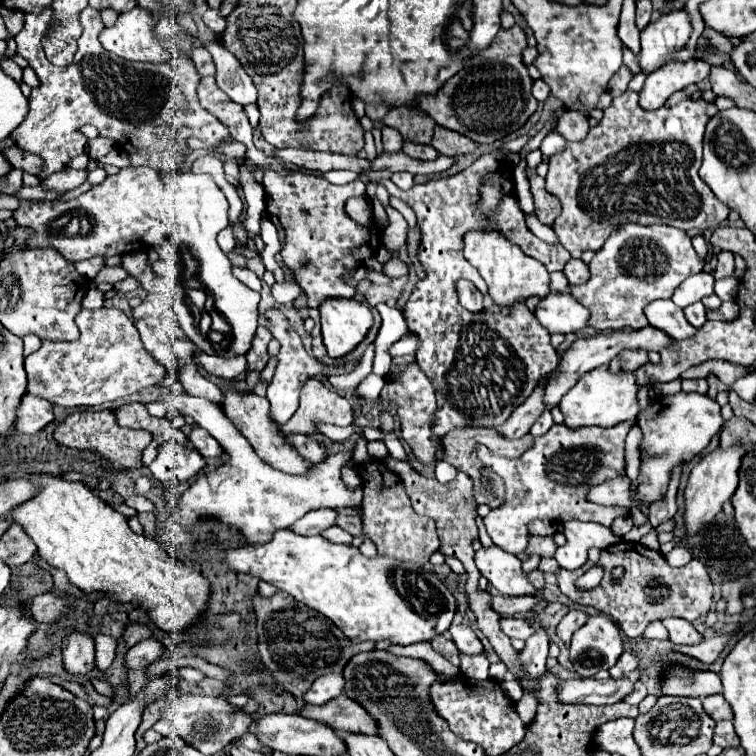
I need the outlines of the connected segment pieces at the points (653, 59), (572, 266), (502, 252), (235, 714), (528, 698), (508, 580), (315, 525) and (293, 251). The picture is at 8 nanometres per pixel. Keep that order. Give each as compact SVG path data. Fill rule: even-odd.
M684 11L668 13L658 21L650 23L642 33L642 49L638 53L638 63L642 73L652 73L666 63L674 51L682 49L692 33L690 19Z
M570 259L564 267L564 275L568 277L570 285L580 285L580 283L588 281L590 271L588 271L588 265L582 259Z
M482 229L482 231L468 231L464 235L464 257L472 263L482 279L488 285L488 293L496 305L512 305L518 299L528 299L530 295L546 297L550 293L548 283L550 275L542 263L528 257L518 245L510 243L500 231Z
M178 695L170 699L162 711L162 719L172 723L172 731L180 735L188 745L198 749L204 755L214 755L222 751L232 739L242 737L250 731L250 723L254 723L256 715L246 713L232 703L228 703L224 697L212 697L212 695Z
M526 689L521 700L516 703L516 713L518 713L518 717L522 719L524 727L528 727L528 725L534 721L536 709L538 709L538 697L536 697L536 691Z
M492 545L488 549L480 549L474 555L476 567L480 569L482 577L490 581L504 595L534 595L536 589L530 585L522 571L522 561L502 547Z
M316 509L298 519L290 529L298 535L320 535L324 529L336 525L336 517L334 509Z
M244 159L244 165L262 173L266 215L278 227L282 261L306 293L308 307L320 307L326 297L352 297L352 285L348 285L344 277L374 255L380 247L382 231L374 219L360 225L344 211L344 203L350 197L366 195L366 183L356 179L346 185L332 185L318 175L298 169L288 169L288 175L280 175L278 171L260 167L250 159Z

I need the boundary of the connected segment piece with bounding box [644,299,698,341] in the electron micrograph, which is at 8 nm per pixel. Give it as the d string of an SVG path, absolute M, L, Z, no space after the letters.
M670 299L652 301L644 313L652 327L666 331L676 341L688 339L690 335L694 335L694 331L698 331L698 327L690 327L682 309L678 305L674 305Z

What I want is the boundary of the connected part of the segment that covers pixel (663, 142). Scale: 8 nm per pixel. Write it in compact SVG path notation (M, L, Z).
M624 91L622 95L614 97L612 99L612 105L608 109L604 109L604 117L602 121L590 129L590 133L586 135L584 141L578 141L578 143L568 143L566 149L560 153L560 155L554 155L550 157L550 171L546 175L546 189L556 195L560 201L562 201L562 213L560 217L554 221L552 229L556 231L560 243L570 251L572 257L580 257L584 251L592 249L592 251L598 251L604 241L608 239L608 235L612 233L612 229L616 225L622 225L622 223L640 223L640 225L654 225L654 223L662 223L662 225L670 225L670 227L678 227L678 229L684 229L684 231L690 231L690 229L700 229L700 231L706 231L706 229L714 229L718 227L720 223L724 223L728 219L728 213L730 209L712 193L712 189L700 179L698 175L698 169L700 169L700 163L702 163L702 137L704 137L704 125L706 121L716 113L718 109L704 101L704 99L698 99L698 101L692 101L688 93L674 93L660 109L654 109L654 111L646 111L640 107L638 103L638 93L634 91Z

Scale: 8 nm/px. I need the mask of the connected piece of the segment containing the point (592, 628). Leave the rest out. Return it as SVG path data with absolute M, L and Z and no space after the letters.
M594 615L594 617L588 617L586 625L574 633L570 643L570 661L574 665L574 671L580 677L594 677L600 669L610 669L618 661L622 651L624 651L622 635L618 627L612 623L612 619L604 615Z

